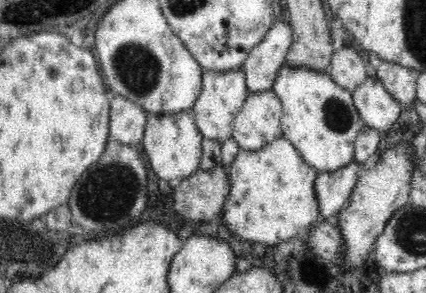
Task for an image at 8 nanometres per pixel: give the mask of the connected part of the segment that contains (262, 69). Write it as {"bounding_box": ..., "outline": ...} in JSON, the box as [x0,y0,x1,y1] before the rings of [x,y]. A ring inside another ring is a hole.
{"bounding_box":[242,20,293,94],"outline":[[[279,20],[272,24],[264,37],[242,66],[248,94],[272,89],[293,40],[291,26]]]}

